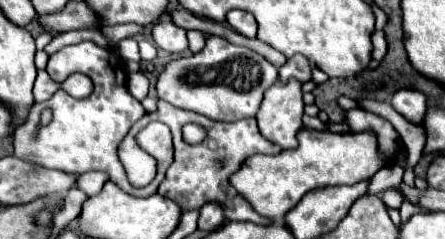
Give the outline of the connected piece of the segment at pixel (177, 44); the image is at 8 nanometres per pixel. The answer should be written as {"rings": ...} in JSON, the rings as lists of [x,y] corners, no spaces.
{"rings":[[[166,16],[152,24],[152,38],[154,38],[154,44],[166,52],[180,54],[188,48],[186,30],[174,26],[174,22],[168,20]]]}

